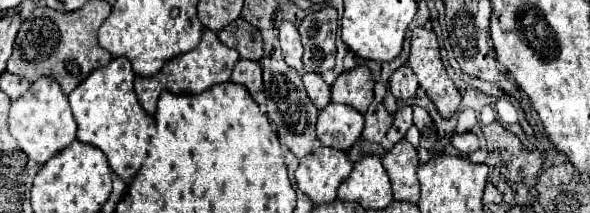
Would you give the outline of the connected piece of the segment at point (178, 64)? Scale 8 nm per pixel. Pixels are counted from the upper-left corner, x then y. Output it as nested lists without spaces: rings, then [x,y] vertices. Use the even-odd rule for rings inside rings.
[[[204,30],[202,40],[200,40],[200,44],[194,50],[190,50],[190,52],[174,58],[174,60],[170,60],[154,76],[136,76],[136,80],[134,80],[134,92],[136,92],[142,108],[150,116],[154,116],[156,102],[158,102],[158,96],[160,96],[162,90],[172,90],[172,94],[200,94],[200,92],[208,90],[214,84],[228,82],[230,80],[230,74],[232,74],[232,68],[234,68],[236,62],[238,62],[236,50],[230,50],[228,46],[224,46],[216,38],[216,32]]]

